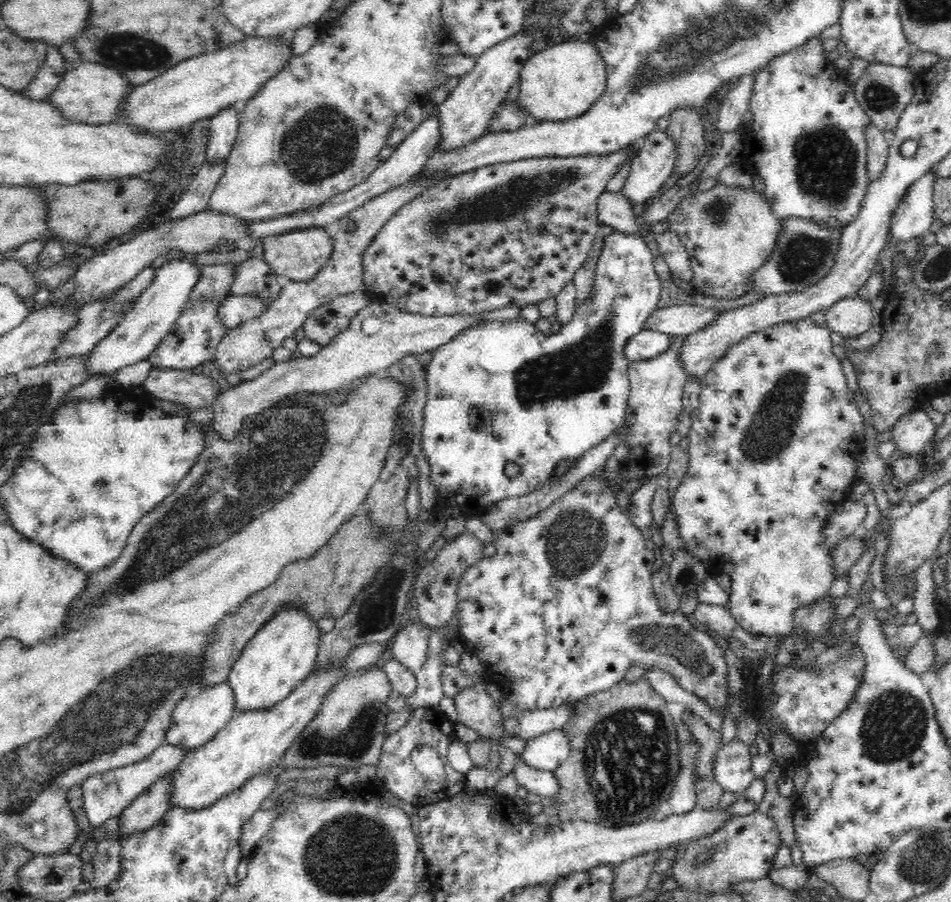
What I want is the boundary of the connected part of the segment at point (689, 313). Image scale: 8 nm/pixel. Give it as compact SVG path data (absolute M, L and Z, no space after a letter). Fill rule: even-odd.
M684 304L657 308L646 320L646 330L687 337L708 327L722 312L707 307Z

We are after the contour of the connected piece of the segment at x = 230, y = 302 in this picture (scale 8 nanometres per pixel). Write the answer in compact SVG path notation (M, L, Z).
M250 294L228 295L220 307L219 322L228 330L258 319L269 308L265 300Z

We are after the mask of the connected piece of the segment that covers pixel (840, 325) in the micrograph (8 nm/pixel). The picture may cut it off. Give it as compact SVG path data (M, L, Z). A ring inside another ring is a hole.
M858 297L838 300L825 311L826 326L837 340L855 339L872 328L873 313L872 304Z

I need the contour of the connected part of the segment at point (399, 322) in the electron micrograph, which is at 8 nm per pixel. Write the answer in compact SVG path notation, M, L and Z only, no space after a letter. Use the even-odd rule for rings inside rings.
M372 301L371 304L358 312L349 323L348 328L338 333L332 342L311 358L292 358L286 363L276 363L255 379L244 381L220 393L213 404L212 419L214 433L226 441L231 441L236 432L240 432L242 424L255 414L272 410L280 401L298 393L327 393L351 389L364 382L367 376L376 375L380 370L390 368L406 356L417 356L424 352L432 353L448 344L460 332L479 324L492 321L522 319L522 307L511 305L482 315L445 315L423 316L400 311L388 304ZM368 318L378 318L382 327L374 334L365 334L362 323Z

